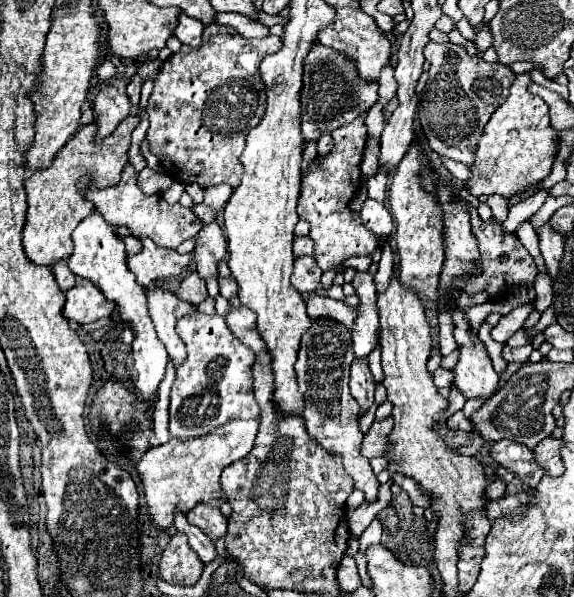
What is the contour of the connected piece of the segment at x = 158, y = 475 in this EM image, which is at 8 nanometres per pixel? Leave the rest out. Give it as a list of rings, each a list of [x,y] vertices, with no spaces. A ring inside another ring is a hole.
[[[230,420],[220,430],[226,434],[210,434],[200,440],[178,442],[172,438],[168,444],[150,448],[142,460],[136,464],[136,472],[144,484],[144,496],[148,504],[148,516],[158,530],[168,530],[174,522],[176,512],[188,512],[196,504],[208,504],[220,508],[228,502],[228,496],[222,492],[220,474],[222,470],[244,458],[254,448],[254,438],[258,434],[260,420]]]

